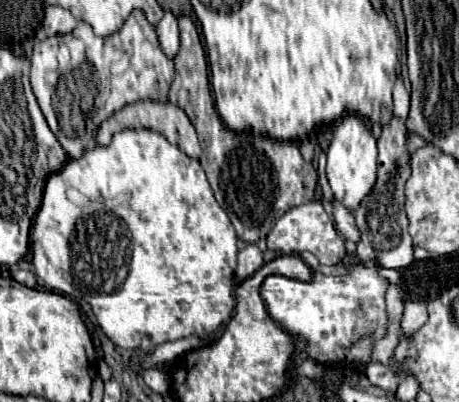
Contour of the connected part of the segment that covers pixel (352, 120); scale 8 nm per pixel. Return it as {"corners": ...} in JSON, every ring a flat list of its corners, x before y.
{"corners":[[345,115,341,121,337,121,327,151,327,179,335,201,349,205,349,211,355,211,371,193,377,179,377,141,359,115]]}

